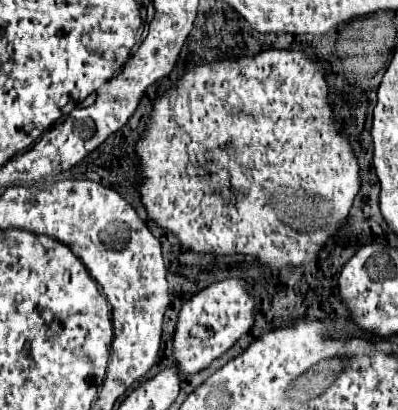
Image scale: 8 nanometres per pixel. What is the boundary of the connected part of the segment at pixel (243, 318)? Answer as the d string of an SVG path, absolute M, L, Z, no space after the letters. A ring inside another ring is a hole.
M237 278L215 282L189 298L179 312L173 336L173 356L177 360L177 368L185 374L207 368L215 358L225 354L243 334L249 332L255 322L255 308L255 296L247 290L245 282Z

